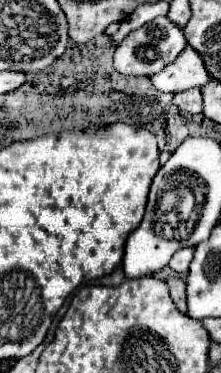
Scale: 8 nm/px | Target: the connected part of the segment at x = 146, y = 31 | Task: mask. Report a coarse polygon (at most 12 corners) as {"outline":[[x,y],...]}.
{"outline":[[158,16],[114,52],[126,76],[152,76],[186,48],[184,28]]}

